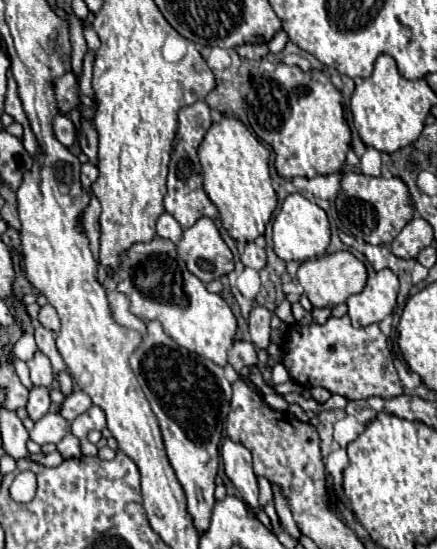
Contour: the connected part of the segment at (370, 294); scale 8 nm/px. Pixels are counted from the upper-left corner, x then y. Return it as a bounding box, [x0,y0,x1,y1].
[348,269,398,327]

